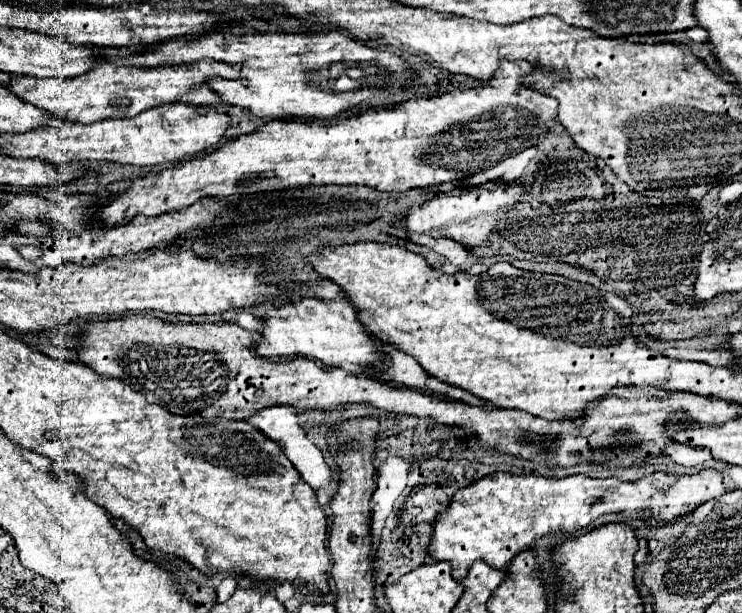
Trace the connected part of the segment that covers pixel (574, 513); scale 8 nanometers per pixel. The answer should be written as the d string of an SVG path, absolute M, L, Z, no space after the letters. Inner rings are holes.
M705 469L697 475L665 475L665 473L653 473L643 477L635 483L625 483L619 479L593 479L587 475L571 475L563 479L555 477L539 477L539 475L509 475L509 473L491 473L473 485L459 489L453 499L449 501L449 507L437 515L433 523L433 535L429 543L429 555L435 561L447 561L451 563L451 577L455 581L461 581L473 561L481 559L487 565L495 569L505 569L509 561L521 553L523 549L529 549L535 539L547 537L547 535L559 535L559 533L575 533L579 529L585 529L591 521L595 521L599 515L605 513L649 513L651 523L667 523L681 515L683 507L697 507L707 501L717 501L725 489L721 481L721 473L713 469Z

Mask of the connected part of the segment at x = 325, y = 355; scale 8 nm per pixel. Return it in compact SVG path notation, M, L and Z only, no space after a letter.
M305 297L299 301L289 301L285 305L281 305L277 309L277 313L273 313L271 317L263 319L265 325L259 331L261 333L261 341L255 345L255 351L259 357L265 359L283 359L283 357L309 357L309 359L319 359L321 363L325 363L327 367L335 365L335 363L353 363L353 365L381 365L381 357L385 355L383 351L379 351L381 341L373 339L367 335L365 327L359 323L357 311L353 309L353 305L347 299L339 299L339 301L323 301L323 299L315 299L315 297Z

